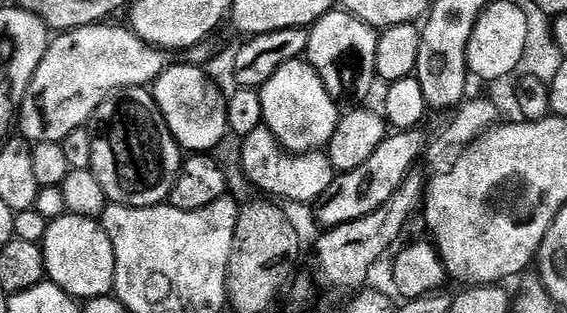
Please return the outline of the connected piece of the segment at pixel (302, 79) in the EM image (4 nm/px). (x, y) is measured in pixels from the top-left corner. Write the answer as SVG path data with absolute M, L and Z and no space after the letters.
M303 59L286 62L259 89L264 115L263 127L272 132L272 137L285 152L299 154L301 152L319 152L327 149L330 138L334 138L334 130L342 115L337 97L326 90L322 78Z

